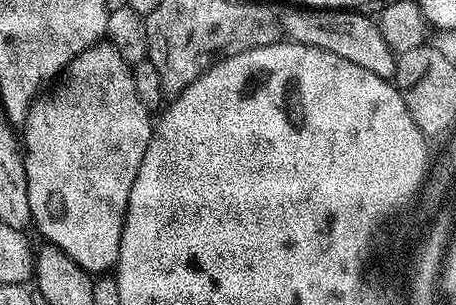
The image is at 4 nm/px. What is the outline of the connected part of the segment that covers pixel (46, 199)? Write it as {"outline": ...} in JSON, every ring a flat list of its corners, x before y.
{"outline":[[108,43,93,45,76,55,57,78,54,87,51,93,46,91,35,97,20,133,26,159,30,219,33,228,38,228,49,244,60,247,60,251,80,263,86,273,102,275,118,264,128,199,144,151,148,151,152,113,136,96,131,62,125,61,120,51]]}

